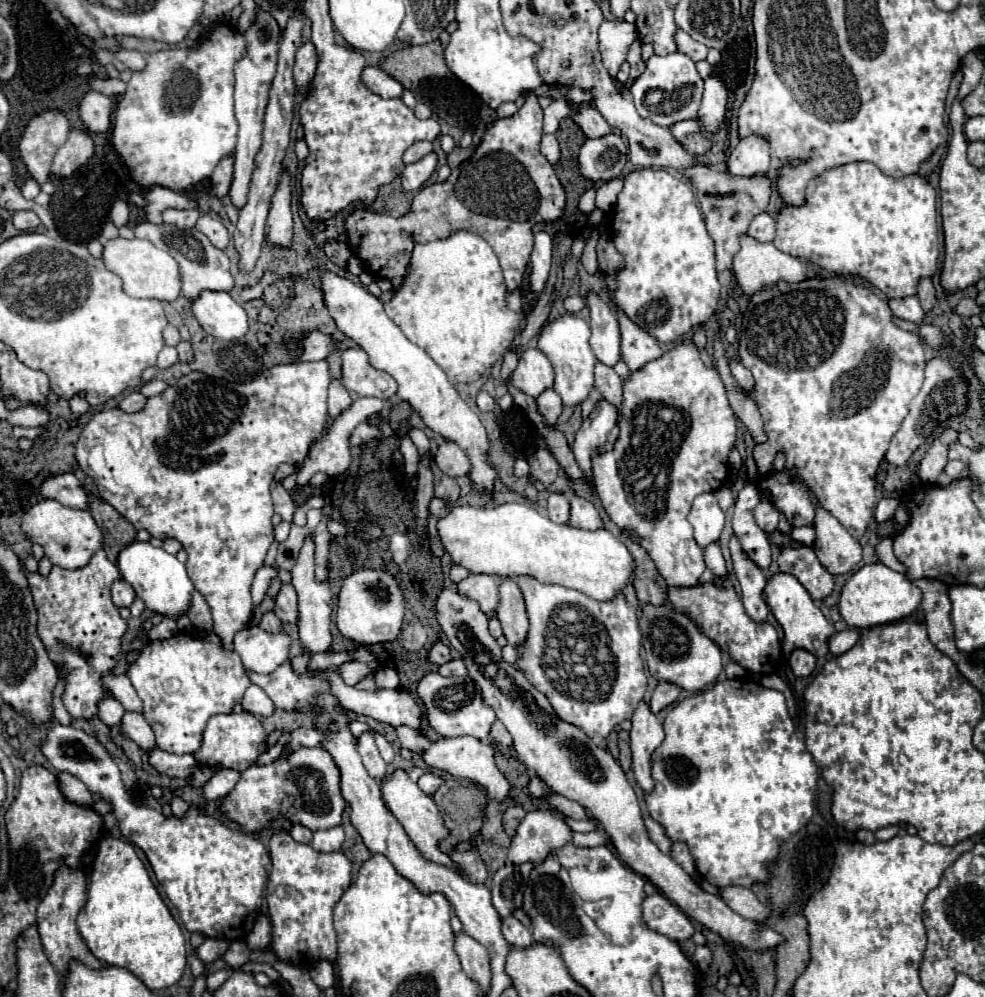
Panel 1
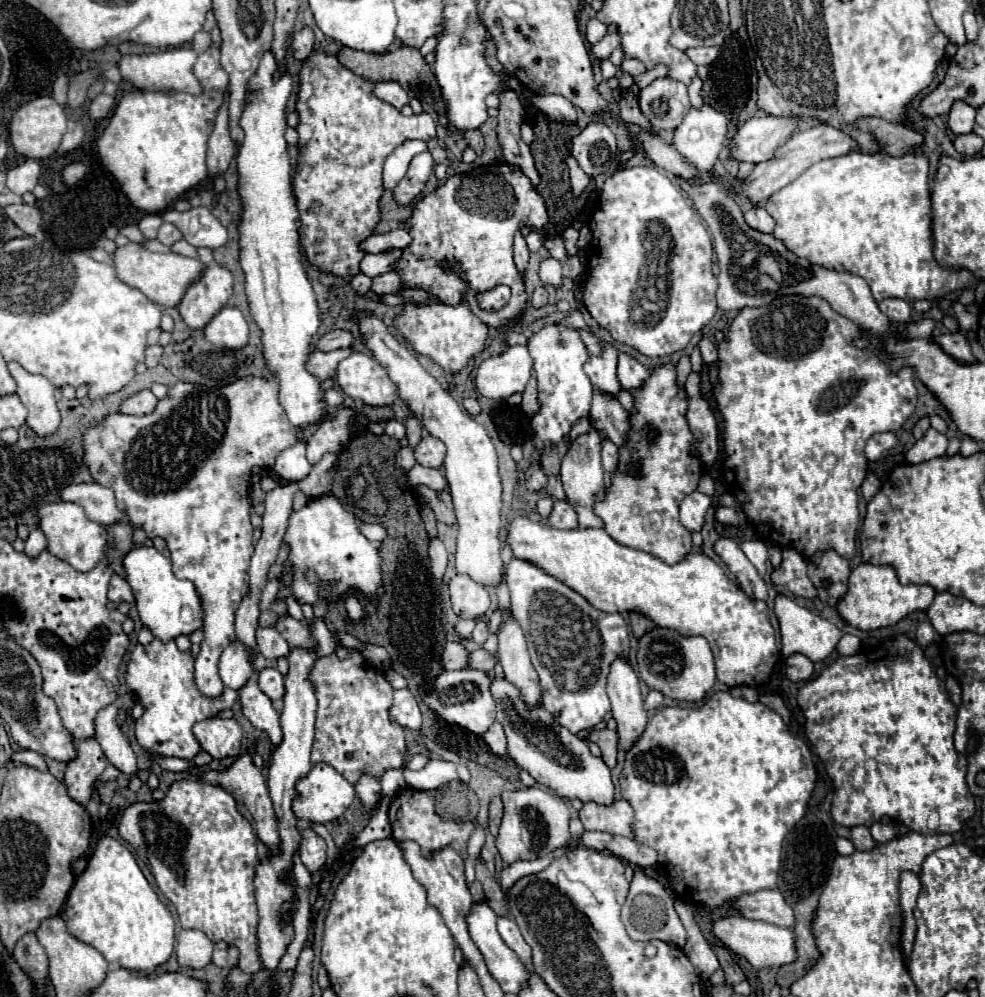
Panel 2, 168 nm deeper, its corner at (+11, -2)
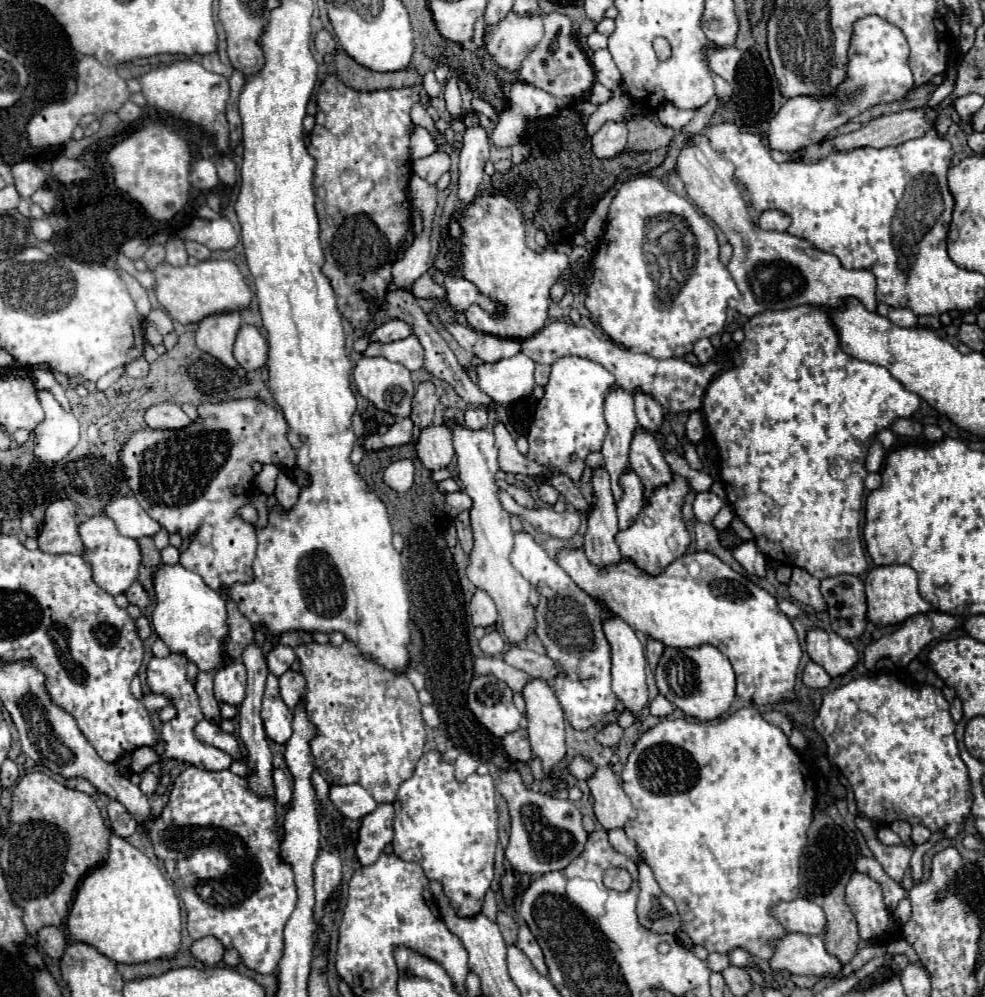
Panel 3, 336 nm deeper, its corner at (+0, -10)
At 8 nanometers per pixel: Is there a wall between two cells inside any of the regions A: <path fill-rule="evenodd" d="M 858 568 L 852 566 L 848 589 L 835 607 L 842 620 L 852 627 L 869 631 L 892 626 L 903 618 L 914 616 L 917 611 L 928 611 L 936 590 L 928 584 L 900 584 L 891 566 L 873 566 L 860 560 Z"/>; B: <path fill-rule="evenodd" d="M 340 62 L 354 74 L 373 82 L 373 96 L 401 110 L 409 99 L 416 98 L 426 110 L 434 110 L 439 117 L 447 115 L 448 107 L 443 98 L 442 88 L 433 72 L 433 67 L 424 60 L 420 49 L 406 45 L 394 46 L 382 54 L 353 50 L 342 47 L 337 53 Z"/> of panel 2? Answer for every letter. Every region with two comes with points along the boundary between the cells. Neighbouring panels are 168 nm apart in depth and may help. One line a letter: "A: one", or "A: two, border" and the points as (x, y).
A: one
B: two, border (373, 83), (376, 81), (393, 80), (409, 98)

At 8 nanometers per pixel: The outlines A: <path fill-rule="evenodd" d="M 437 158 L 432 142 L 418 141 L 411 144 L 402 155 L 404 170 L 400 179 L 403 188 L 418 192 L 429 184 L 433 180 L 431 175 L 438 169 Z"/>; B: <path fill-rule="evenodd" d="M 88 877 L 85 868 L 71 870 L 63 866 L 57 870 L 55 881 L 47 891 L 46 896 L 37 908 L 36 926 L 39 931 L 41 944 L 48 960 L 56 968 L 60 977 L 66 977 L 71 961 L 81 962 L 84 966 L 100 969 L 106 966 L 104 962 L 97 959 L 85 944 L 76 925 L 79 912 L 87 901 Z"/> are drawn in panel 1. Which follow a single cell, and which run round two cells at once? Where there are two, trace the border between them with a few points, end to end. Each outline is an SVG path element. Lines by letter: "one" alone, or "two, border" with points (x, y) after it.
A: two, border (432, 151), (416, 161), (404, 165)
B: one

